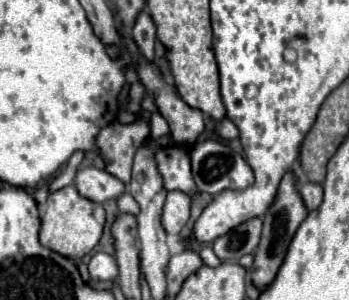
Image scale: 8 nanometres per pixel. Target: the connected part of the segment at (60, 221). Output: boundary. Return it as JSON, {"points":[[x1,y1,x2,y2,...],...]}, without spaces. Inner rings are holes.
{"points":[[68,185,64,189,54,191,46,201,46,209,42,215,42,227,40,227,40,243,64,257,82,259,100,241,104,223,106,223,106,213,102,205,86,197,80,197,76,187]]}

